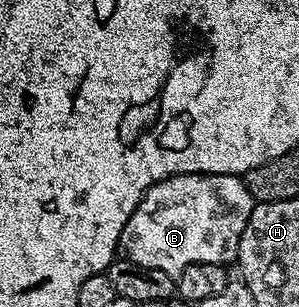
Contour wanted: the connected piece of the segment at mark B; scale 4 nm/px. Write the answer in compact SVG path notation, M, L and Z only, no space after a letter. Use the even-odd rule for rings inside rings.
M174 175L149 187L122 231L121 250L125 258L148 269L164 269L179 276L197 263L230 265L237 260L240 237L250 220L256 201L237 175Z

